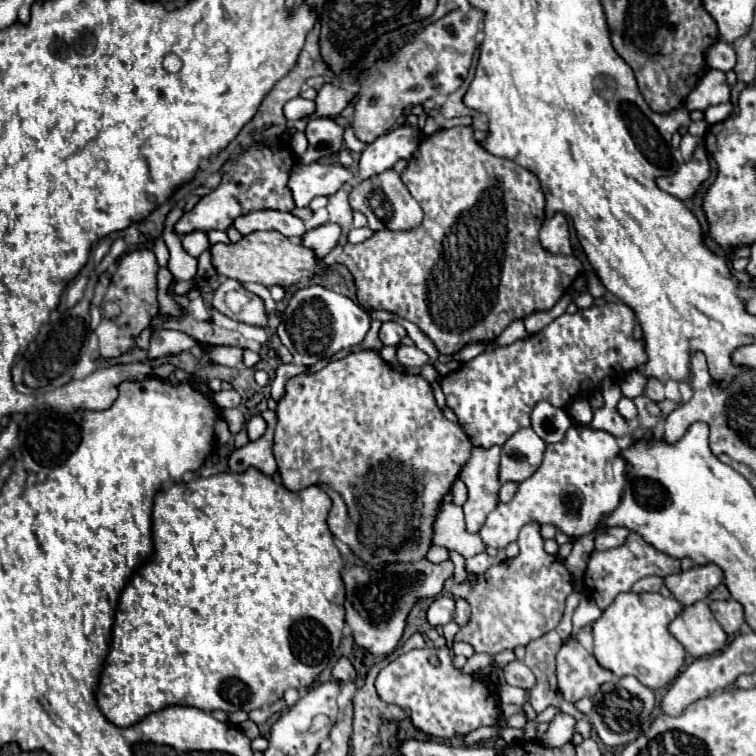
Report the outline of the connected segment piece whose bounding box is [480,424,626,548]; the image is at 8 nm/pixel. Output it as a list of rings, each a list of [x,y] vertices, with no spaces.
[[[574,424],[564,442],[548,444],[540,468],[518,484],[514,498],[498,504],[480,528],[480,538],[492,548],[514,542],[528,522],[552,524],[570,538],[592,532],[600,520],[612,514],[622,498],[626,484],[626,462],[620,456],[616,438],[602,430],[588,430]]]

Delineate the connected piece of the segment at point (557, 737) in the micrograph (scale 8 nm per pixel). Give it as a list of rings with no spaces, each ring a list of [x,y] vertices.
[[[558,712],[556,718],[549,723],[548,732],[546,732],[546,742],[548,742],[546,746],[562,746],[571,741],[574,726],[575,719],[572,716]]]

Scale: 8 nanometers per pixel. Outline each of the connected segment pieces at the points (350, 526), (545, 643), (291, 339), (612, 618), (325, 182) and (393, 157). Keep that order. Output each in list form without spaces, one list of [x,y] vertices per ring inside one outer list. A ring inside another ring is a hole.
[[[374,350],[352,352],[346,358],[328,362],[322,370],[318,370],[314,374],[296,374],[294,378],[290,378],[288,384],[286,384],[286,392],[278,402],[276,414],[278,414],[278,426],[276,426],[272,450],[274,450],[274,458],[278,462],[278,472],[280,472],[282,484],[288,490],[294,490],[294,492],[300,490],[300,488],[308,488],[308,486],[324,488],[334,502],[332,510],[330,510],[330,516],[328,516],[328,526],[330,526],[330,530],[336,538],[340,538],[344,544],[348,544],[350,550],[356,556],[360,556],[364,560],[364,564],[368,564],[368,566],[378,566],[378,564],[384,564],[384,562],[422,560],[426,556],[426,552],[432,544],[432,522],[436,518],[436,510],[442,502],[442,496],[446,492],[450,492],[452,482],[460,474],[466,460],[470,458],[472,444],[470,444],[470,438],[464,434],[464,430],[460,426],[456,426],[454,422],[450,422],[442,414],[442,410],[436,406],[432,388],[420,374],[404,374],[404,372],[392,370],[380,358],[380,354],[374,352]]]
[[[574,590],[568,600],[566,600],[566,610],[564,610],[564,618],[560,620],[560,624],[544,634],[542,638],[532,640],[526,646],[526,656],[524,656],[524,664],[534,672],[536,676],[536,686],[530,692],[530,704],[534,706],[534,710],[540,714],[546,706],[550,706],[556,698],[556,652],[560,650],[560,646],[570,638],[572,634],[572,614],[578,606],[582,598],[580,590]]]
[[[312,284],[292,294],[286,310],[282,312],[278,336],[282,344],[292,352],[294,364],[314,366],[318,360],[330,358],[340,350],[360,346],[370,330],[370,322],[372,320],[368,312],[358,302],[320,284]]]
[[[624,592],[614,598],[614,602],[602,612],[602,616],[592,624],[594,634],[594,656],[600,666],[612,670],[616,676],[636,676],[644,686],[656,690],[668,686],[684,666],[684,646],[668,632],[668,624],[680,614],[682,606],[674,598],[664,598],[660,592]]]
[[[296,164],[288,186],[294,194],[296,206],[308,206],[314,196],[330,196],[338,192],[338,188],[352,178],[350,168],[342,164]]]
[[[400,126],[376,138],[376,142],[368,144],[360,158],[360,170],[358,170],[360,180],[366,180],[372,174],[392,168],[394,162],[400,158],[410,158],[418,148],[418,144],[414,142],[414,134],[416,134],[414,128]]]

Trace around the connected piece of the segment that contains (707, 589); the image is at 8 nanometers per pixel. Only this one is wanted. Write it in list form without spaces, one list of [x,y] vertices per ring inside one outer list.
[[[716,564],[694,566],[692,570],[684,570],[678,574],[670,574],[664,578],[664,584],[674,594],[678,602],[690,606],[698,600],[706,600],[706,596],[724,580],[724,572]]]

